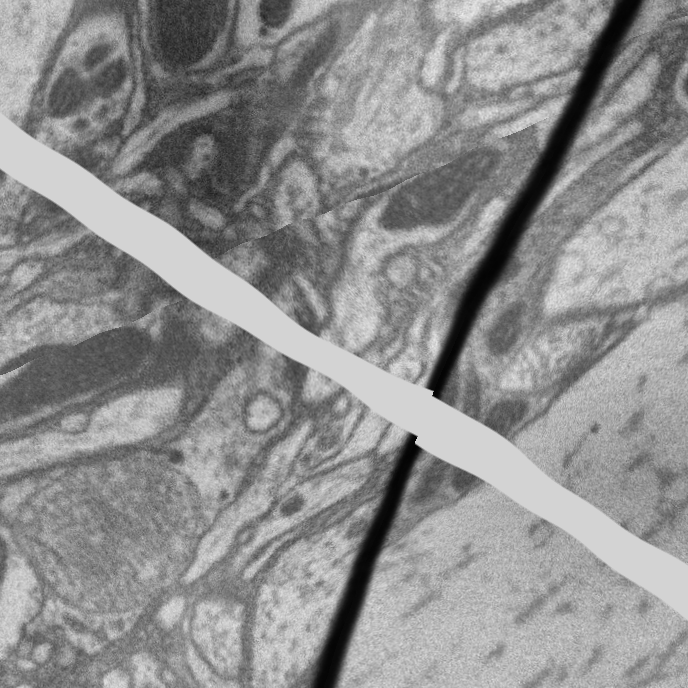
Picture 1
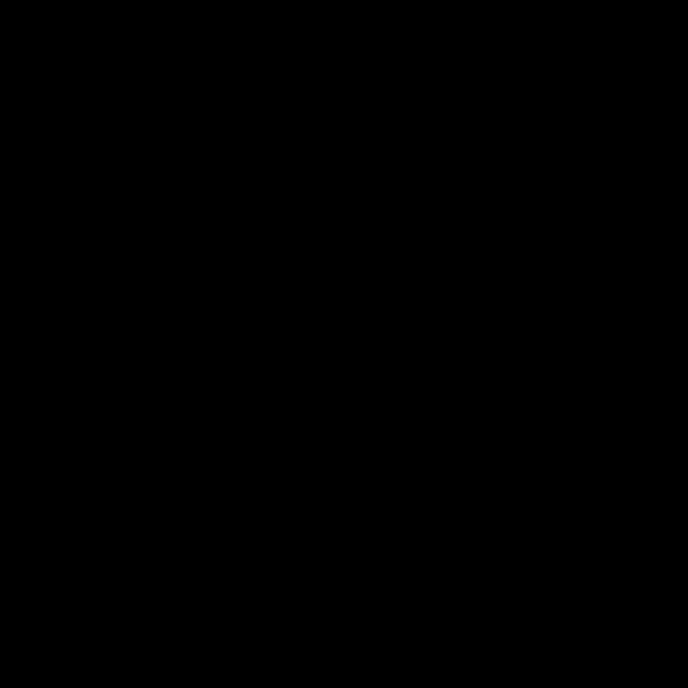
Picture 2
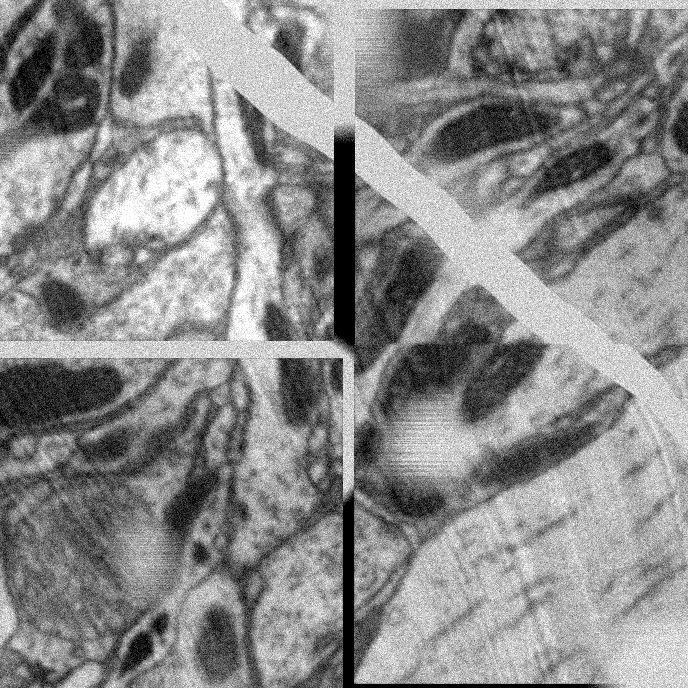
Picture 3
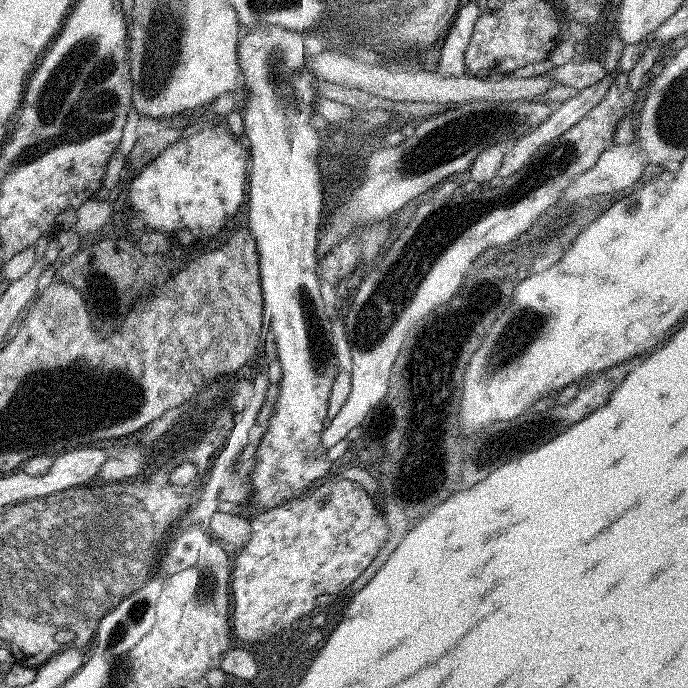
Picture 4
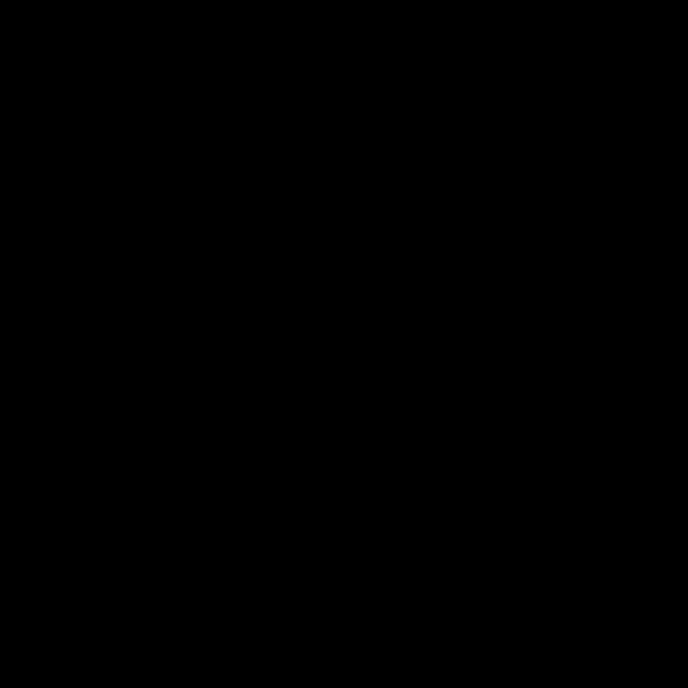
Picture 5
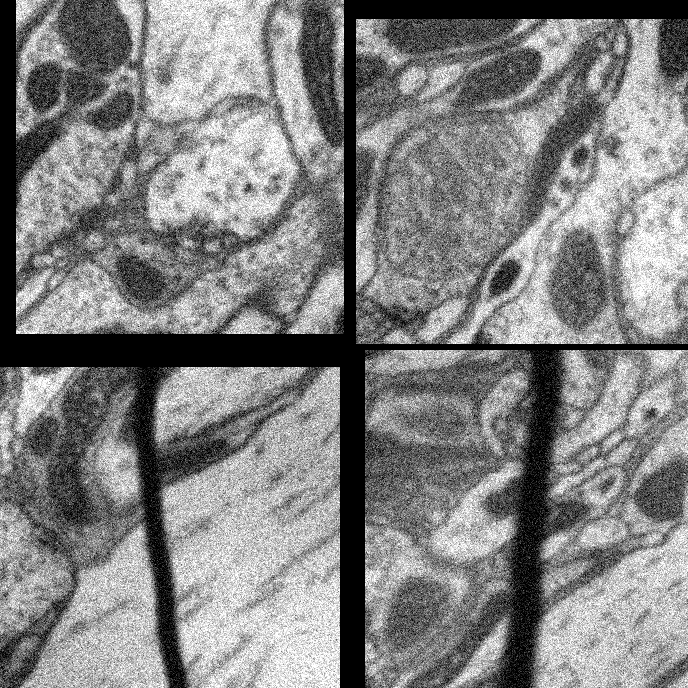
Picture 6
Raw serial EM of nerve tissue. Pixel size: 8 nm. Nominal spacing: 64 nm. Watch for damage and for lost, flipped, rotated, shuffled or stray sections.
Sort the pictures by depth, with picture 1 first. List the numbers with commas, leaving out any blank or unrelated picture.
1, 4, 3, 6

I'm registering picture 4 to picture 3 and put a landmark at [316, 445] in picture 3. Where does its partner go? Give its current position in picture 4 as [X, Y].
[336, 409]

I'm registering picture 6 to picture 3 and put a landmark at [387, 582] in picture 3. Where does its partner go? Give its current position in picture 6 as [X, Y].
[44, 611]

